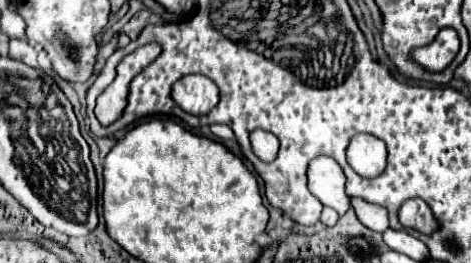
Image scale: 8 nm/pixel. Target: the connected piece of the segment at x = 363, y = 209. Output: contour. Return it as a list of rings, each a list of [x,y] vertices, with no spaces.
[[[357,197],[350,199],[351,206],[354,208],[359,221],[373,229],[373,231],[385,231],[389,227],[389,221],[387,221],[387,209],[385,207],[379,207],[379,205],[371,205],[367,203],[365,199]]]

